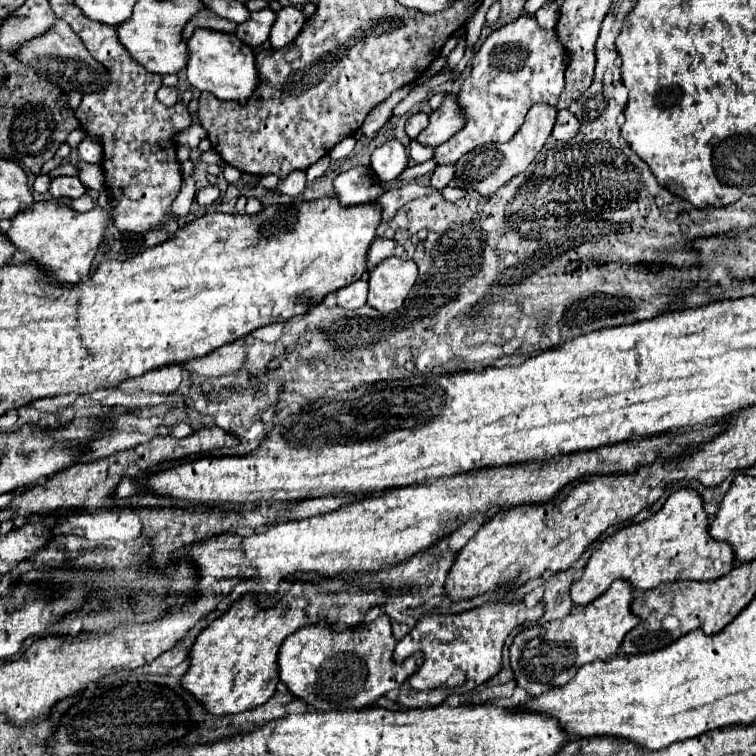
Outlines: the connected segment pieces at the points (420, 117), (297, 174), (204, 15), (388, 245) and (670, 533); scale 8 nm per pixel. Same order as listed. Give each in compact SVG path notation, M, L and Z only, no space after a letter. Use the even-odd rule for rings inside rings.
M415 113L415 115L411 115L409 119L407 119L407 123L405 123L405 133L407 133L407 137L409 139L415 139L425 127L427 127L427 123L429 123L429 117L425 115L425 113Z
M297 170L289 174L285 179L281 179L277 187L271 191L290 196L291 198L297 198L304 191L305 187L305 172Z
M203 9L203 11L199 11L199 13L185 25L183 39L189 39L189 37L193 35L195 25L197 25L197 27L205 27L205 29L213 29L213 31L223 31L223 33L235 33L235 31L237 31L237 23L225 21L225 19L217 17L213 11Z
M375 239L371 249L369 249L369 257L367 259L369 259L369 265L375 267L383 259L395 257L395 255L403 255L403 253L405 251L403 251L403 247L397 241L393 241L393 239Z
M679 489L669 495L665 505L655 515L641 523L623 527L607 537L593 551L583 575L571 585L569 595L573 605L585 607L601 597L615 579L627 581L637 591L649 591L661 583L679 579L713 581L727 575L733 569L733 563L733 549L727 543L719 543L709 537L709 517L697 491Z

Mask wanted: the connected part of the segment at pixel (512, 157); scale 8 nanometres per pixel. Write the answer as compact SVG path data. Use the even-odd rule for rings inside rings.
M533 105L525 117L525 123L521 125L521 129L513 135L511 141L507 143L497 143L497 145L483 145L477 147L469 153L465 153L455 165L455 179L449 183L451 187L461 187L461 189L475 189L481 195L491 195L495 193L499 187L503 187L511 177L523 173L529 163L537 157L537 153L541 151L541 147L545 145L547 137L551 135L551 129L555 125L555 117L557 117L557 109L551 105Z

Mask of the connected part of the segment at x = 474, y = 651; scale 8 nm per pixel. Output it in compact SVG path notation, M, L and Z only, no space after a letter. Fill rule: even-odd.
M485 603L477 609L459 613L459 615L425 615L413 629L407 633L395 647L393 659L405 661L415 651L423 653L423 663L415 675L407 679L409 691L403 699L413 707L409 695L423 691L441 691L445 689L449 695L463 695L483 681L491 679L501 671L501 649L509 633L523 625L527 619L539 619L543 615L543 605L539 603L533 609L527 609L523 603Z

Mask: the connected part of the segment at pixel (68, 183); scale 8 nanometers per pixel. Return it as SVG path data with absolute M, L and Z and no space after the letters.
M61 175L61 177L55 177L51 181L51 187L49 187L49 195L53 199L59 199L59 197L69 197L69 199L79 199L87 189L83 187L83 183L79 181L79 177L67 177L67 175Z

